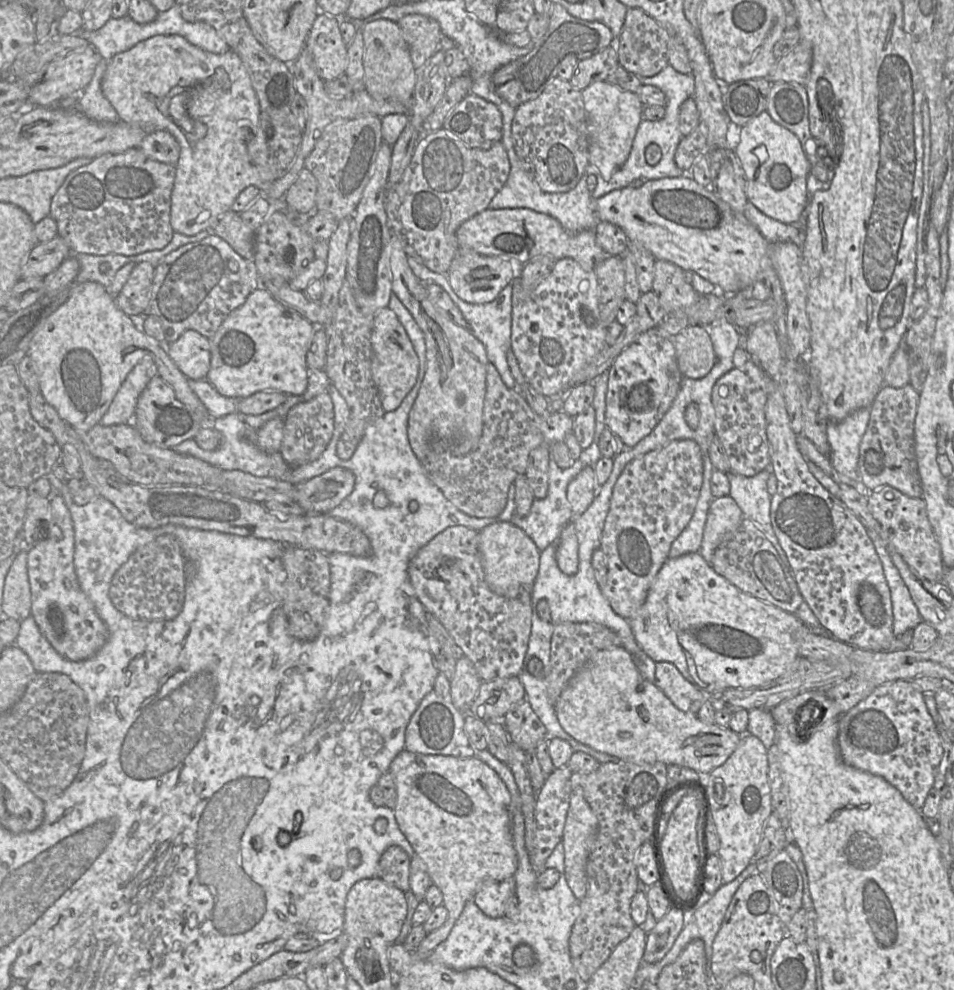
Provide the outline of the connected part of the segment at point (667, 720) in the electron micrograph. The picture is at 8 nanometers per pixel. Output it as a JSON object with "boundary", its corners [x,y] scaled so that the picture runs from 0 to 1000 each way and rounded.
{"boundary":[[[654,654],[623,661],[604,678],[582,711],[589,735],[606,749],[666,772],[695,770],[730,779],[734,786],[756,774],[773,756],[777,742],[741,731],[712,717],[683,689],[677,687]]]}

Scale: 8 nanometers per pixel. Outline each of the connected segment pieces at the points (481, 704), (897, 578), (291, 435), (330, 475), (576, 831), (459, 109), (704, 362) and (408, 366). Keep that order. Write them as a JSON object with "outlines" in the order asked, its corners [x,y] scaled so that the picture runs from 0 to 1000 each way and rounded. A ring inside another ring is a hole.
{"outlines":[[[[543,683],[506,688],[492,720],[513,728],[526,728],[535,715],[550,706],[551,699]]],[[[909,534],[909,537],[923,566],[927,582],[933,595],[936,617],[935,637],[941,643],[953,636],[957,636],[968,626],[952,593],[935,567],[928,547],[916,535]]],[[[344,396],[308,409],[298,422],[297,444],[292,457],[304,472],[331,465],[342,454],[350,433],[349,408]]],[[[348,473],[336,480],[308,490],[308,506],[321,518],[343,518],[368,499],[371,490],[372,480],[367,475]]],[[[610,797],[601,798],[590,837],[588,852],[591,856],[592,886],[602,905],[609,909],[615,901],[614,873],[622,856],[627,828],[611,804]]],[[[493,94],[470,114],[464,129],[494,149],[513,151],[526,140],[526,115],[519,105]]],[[[722,329],[705,340],[709,364],[716,381],[739,381],[751,366],[751,359],[741,330]]],[[[399,311],[392,316],[389,337],[390,382],[395,390],[404,416],[415,414],[432,394],[439,375],[439,362],[422,328],[409,311]]]]}

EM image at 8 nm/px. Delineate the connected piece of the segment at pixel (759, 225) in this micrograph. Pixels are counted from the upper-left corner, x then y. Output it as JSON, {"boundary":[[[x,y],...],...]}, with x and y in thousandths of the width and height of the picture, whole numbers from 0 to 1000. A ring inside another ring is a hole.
{"boundary":[[[785,203],[781,208],[780,217],[805,245],[830,244],[841,251],[843,235],[831,227],[805,219]]]}

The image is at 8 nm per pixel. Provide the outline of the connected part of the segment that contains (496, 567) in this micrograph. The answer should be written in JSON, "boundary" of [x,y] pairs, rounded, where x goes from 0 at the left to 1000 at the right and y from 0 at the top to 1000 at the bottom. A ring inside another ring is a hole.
{"boundary":[[[535,526],[520,527],[502,536],[501,554],[508,587],[518,599],[540,604],[557,596],[566,569],[566,557],[559,545]]]}

